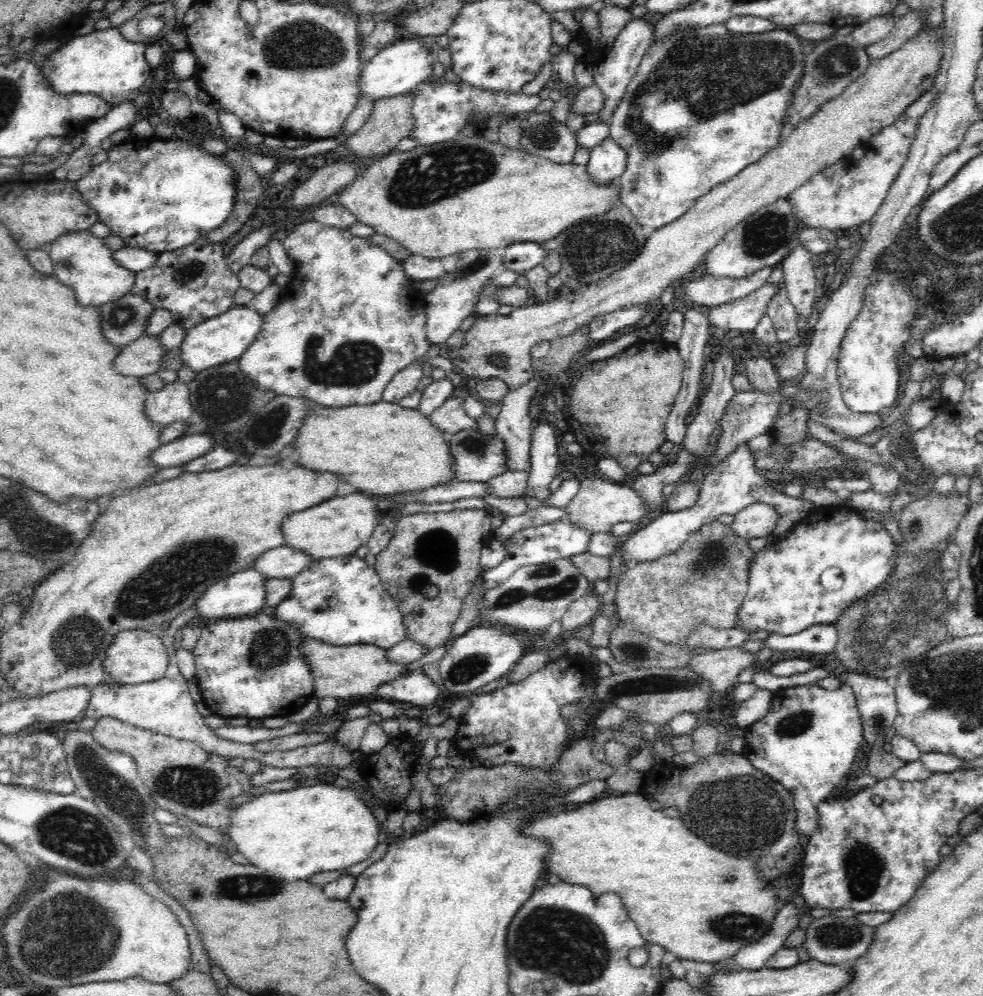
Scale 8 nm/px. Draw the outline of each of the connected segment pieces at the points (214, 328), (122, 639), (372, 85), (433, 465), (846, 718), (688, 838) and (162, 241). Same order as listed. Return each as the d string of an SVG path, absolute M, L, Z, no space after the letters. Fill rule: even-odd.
M251 305L236 306L221 315L213 316L212 319L204 320L196 327L185 329L182 342L178 345L182 366L198 374L238 358L245 348L252 344L260 332L262 322L264 317L259 315Z
M142 629L118 632L105 650L103 670L107 679L115 684L134 685L164 678L169 660L160 639L159 632L146 632Z
M397 40L395 43L382 48L376 56L370 58L370 61L365 64L364 70L358 78L358 87L360 87L358 100L365 98L375 103L378 100L384 100L384 98L406 95L430 72L432 72L432 58L416 40L408 40L408 42Z
M380 401L372 405L326 408L313 404L300 422L298 434L291 440L298 455L298 465L318 472L341 475L350 490L364 494L396 495L426 490L454 480L454 458L446 436L418 410Z
M818 683L778 689L771 694L769 710L765 715L745 728L743 734L745 743L741 754L754 768L766 773L766 776L772 777L785 788L790 788L794 808L798 811L795 823L800 836L808 838L818 829L818 804L831 798L842 778L847 776L854 754L864 737L861 716L852 691L848 684L832 692Z
M638 792L600 795L568 812L534 820L526 832L530 836L546 836L554 844L550 864L546 864L548 874L556 874L568 884L582 884L600 896L602 892L618 892L626 900L626 908L630 908L630 916L634 916L634 924L638 924L646 942L661 946L678 960L718 962L762 939L773 926L774 890L756 880L752 862L736 860L710 848L690 834L680 820L666 818L652 809L650 799ZM724 874L732 874L734 882L724 882Z
M154 136L136 146L132 141L112 146L107 150L106 160L90 167L72 183L83 194L82 199L96 211L97 222L107 226L112 236L120 238L124 247L156 253L184 248L196 239L206 237L226 220L237 196L236 171L228 161L218 160L188 142L162 142Z

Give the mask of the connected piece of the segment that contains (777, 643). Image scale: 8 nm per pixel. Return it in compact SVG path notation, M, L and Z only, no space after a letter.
M816 624L809 626L802 632L792 634L792 636L782 636L781 634L769 634L762 641L764 650L780 650L786 652L791 650L801 650L828 656L833 652L838 642L838 629L834 624Z

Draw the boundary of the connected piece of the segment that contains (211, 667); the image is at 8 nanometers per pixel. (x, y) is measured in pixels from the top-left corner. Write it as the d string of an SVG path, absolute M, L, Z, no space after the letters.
M264 614L203 625L192 652L201 702L212 715L225 719L294 714L314 695L311 668L300 655L302 640L304 633L296 625Z

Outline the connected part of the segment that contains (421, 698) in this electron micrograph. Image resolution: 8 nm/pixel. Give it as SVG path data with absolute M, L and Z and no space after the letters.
M420 670L410 671L392 682L381 684L376 696L383 700L412 702L417 706L425 706L434 702L438 695L436 684Z

